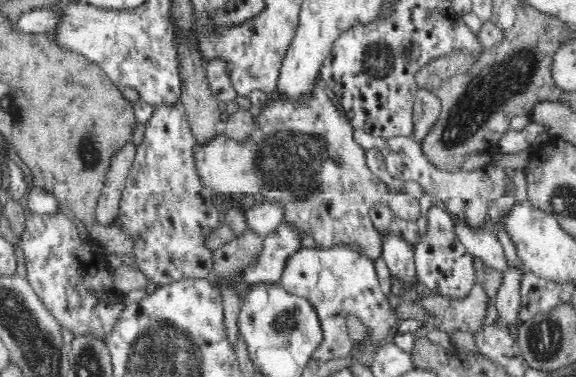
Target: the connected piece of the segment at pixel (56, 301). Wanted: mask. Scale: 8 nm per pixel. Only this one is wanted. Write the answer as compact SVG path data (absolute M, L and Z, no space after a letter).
M60 211L55 214L54 212L51 214L27 213L20 244L23 258L25 258L25 281L38 299L49 309L58 325L61 328L67 328L75 337L89 338L90 336L93 340L107 345L118 316L121 316L128 299L126 294L116 287L115 275L108 270L101 244L91 237L85 240L83 236L79 236L73 220Z

